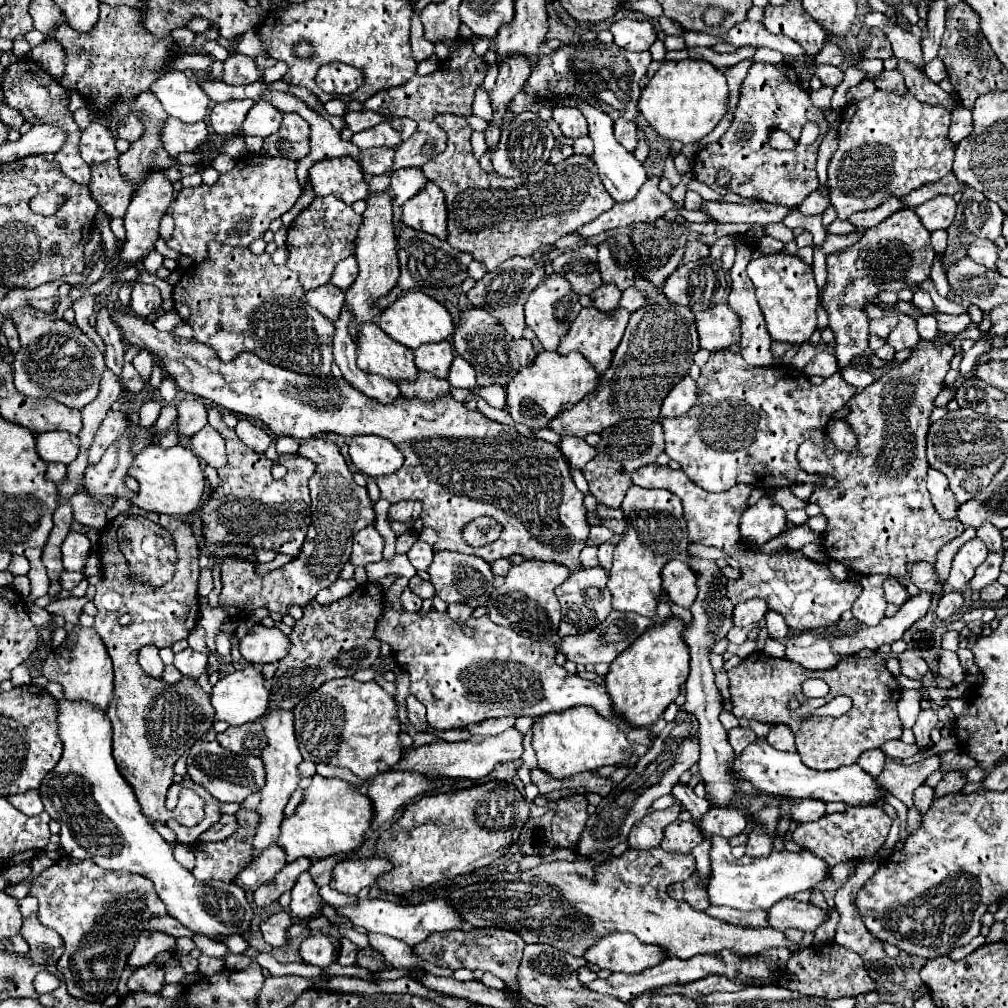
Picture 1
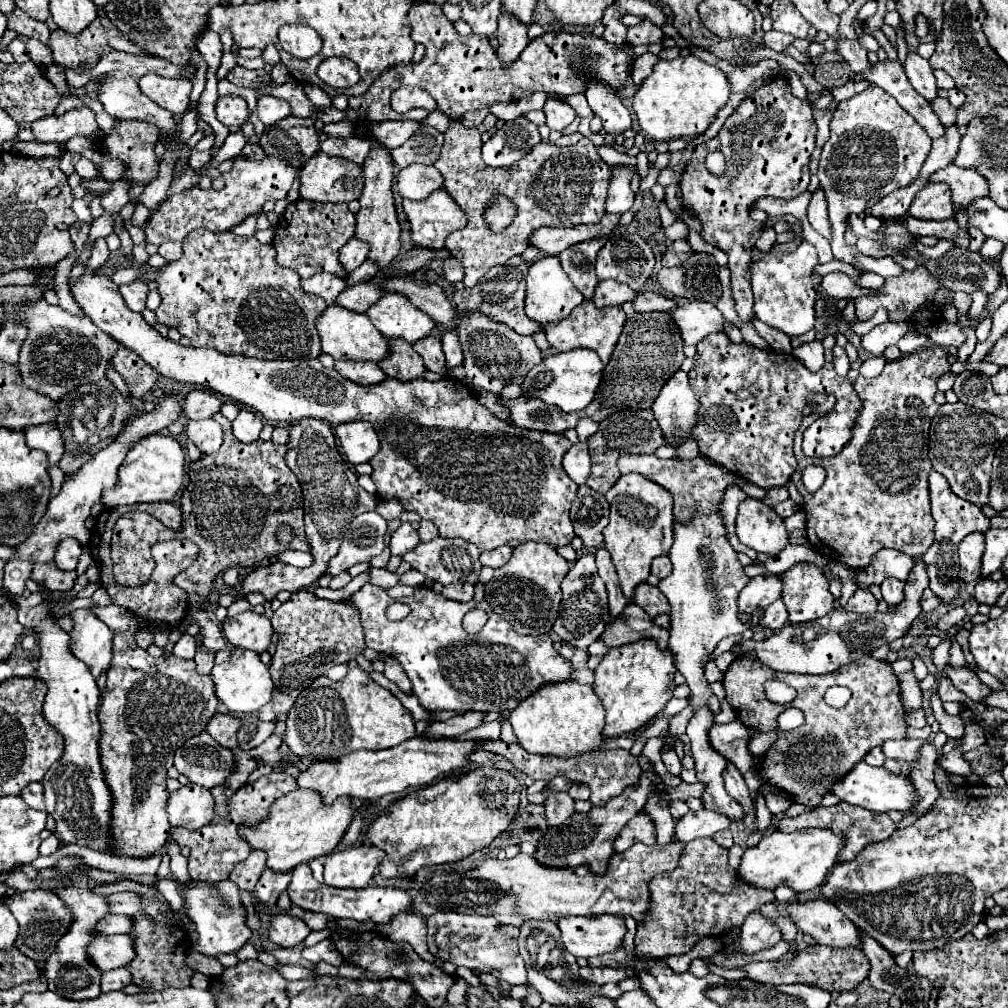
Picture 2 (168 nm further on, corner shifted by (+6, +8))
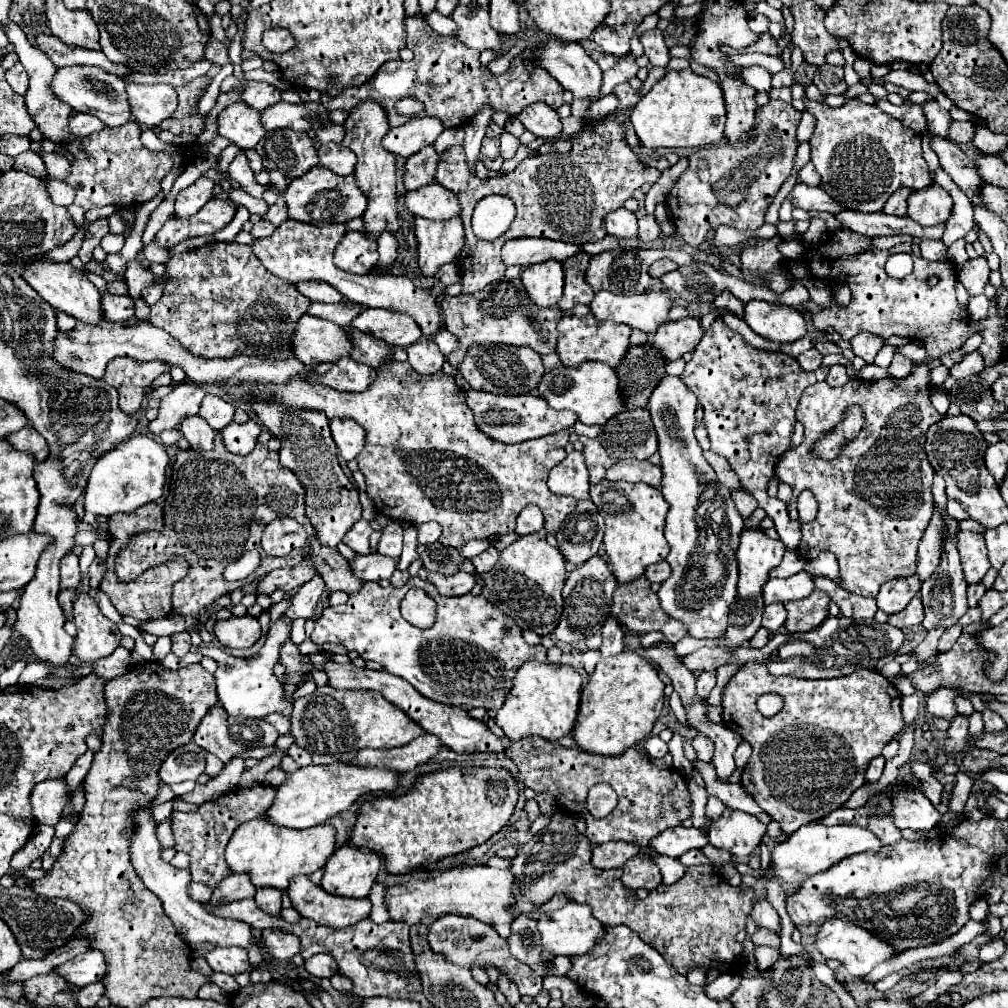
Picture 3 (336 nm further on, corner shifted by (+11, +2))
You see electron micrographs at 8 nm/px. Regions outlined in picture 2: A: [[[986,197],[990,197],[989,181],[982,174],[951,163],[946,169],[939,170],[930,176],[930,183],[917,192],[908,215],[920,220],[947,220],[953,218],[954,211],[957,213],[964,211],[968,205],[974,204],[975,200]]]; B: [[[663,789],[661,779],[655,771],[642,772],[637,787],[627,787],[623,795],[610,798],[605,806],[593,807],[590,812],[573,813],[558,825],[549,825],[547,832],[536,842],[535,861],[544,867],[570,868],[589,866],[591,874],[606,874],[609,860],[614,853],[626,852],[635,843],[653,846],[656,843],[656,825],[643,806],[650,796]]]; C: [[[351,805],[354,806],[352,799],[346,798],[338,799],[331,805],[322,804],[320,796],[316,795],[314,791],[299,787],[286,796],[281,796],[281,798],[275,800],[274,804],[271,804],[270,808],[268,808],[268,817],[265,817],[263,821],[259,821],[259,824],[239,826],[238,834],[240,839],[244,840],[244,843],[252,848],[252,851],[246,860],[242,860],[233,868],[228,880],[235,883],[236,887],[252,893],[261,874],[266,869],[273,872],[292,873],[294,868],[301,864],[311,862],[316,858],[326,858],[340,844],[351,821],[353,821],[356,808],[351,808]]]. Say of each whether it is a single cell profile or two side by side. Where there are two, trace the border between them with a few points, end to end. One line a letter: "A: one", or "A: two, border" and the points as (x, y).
A: two, border (930, 182), (944, 182), (950, 188), (951, 203), (954, 210)
B: two, border (642, 811), (639, 811), (615, 836), (612, 842), (613, 853)
C: two, border (252, 851), (261, 850), (263, 852), (266, 856), (266, 868)

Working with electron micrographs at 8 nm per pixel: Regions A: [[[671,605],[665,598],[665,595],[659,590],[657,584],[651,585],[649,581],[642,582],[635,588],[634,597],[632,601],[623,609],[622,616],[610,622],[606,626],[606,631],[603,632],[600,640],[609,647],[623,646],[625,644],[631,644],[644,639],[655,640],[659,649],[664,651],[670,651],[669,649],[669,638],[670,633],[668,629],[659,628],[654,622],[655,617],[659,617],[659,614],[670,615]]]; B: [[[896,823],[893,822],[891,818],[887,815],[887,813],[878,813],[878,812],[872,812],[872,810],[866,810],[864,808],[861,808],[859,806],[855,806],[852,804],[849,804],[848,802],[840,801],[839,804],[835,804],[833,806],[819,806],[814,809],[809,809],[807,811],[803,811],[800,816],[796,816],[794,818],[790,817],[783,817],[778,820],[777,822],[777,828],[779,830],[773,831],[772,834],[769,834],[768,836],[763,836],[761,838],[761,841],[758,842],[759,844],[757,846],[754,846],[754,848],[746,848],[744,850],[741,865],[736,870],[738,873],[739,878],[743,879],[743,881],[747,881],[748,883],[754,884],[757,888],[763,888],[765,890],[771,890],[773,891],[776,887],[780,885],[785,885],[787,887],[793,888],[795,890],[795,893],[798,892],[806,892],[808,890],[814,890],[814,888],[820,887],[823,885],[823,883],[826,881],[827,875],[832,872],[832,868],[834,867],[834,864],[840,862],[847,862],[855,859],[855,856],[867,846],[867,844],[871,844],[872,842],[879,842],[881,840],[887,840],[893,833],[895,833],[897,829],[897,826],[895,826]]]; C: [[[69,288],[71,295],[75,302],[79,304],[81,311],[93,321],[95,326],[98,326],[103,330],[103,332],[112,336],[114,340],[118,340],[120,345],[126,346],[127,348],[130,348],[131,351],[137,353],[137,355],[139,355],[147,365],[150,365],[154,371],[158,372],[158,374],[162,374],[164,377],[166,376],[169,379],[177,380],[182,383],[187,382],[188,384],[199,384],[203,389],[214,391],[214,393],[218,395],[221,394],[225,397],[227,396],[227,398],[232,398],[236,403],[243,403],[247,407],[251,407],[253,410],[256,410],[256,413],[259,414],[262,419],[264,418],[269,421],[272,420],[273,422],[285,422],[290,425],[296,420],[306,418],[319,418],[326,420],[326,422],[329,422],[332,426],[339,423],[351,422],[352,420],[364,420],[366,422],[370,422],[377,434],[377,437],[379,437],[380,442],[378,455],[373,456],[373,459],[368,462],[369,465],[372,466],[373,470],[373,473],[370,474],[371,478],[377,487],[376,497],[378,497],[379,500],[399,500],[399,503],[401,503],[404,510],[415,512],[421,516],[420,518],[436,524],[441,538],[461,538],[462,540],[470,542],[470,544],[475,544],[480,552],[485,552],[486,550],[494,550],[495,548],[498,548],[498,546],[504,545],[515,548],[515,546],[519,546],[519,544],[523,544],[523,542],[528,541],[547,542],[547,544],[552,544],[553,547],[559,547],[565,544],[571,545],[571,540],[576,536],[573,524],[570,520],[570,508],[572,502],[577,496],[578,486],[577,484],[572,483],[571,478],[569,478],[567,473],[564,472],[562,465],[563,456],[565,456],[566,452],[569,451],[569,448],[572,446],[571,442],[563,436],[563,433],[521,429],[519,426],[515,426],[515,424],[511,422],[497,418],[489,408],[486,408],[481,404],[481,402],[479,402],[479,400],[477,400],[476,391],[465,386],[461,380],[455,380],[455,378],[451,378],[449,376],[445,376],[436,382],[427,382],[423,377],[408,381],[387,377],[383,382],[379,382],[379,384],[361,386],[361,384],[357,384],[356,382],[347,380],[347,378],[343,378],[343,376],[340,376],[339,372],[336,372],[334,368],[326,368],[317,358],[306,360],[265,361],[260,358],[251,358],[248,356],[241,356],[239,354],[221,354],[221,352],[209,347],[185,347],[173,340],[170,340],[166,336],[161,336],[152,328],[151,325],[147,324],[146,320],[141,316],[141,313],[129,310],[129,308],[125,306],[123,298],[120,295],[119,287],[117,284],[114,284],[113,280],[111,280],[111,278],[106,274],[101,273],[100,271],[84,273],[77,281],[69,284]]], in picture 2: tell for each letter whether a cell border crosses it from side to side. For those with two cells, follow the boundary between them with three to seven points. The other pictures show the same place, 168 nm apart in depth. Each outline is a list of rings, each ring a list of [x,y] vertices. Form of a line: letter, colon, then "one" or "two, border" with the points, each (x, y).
A: two, border (631, 602), (638, 605), (653, 619)
B: two, border (778, 831), (829, 827), (835, 832), (843, 832), (846, 840), (838, 860)
C: one

